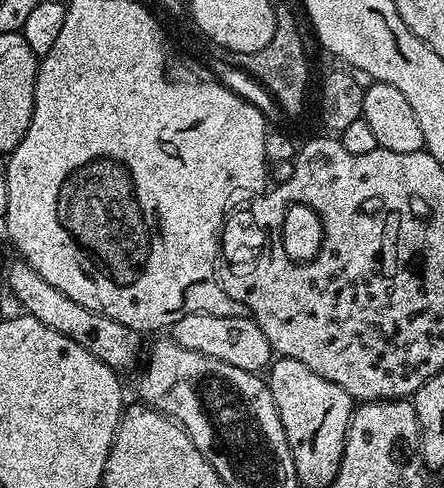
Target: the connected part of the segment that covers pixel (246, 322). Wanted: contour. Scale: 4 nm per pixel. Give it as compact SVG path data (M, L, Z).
M206 313L183 315L183 319L171 327L171 339L179 343L179 347L187 347L187 351L231 363L231 367L239 367L239 371L248 373L260 374L268 370L275 357L271 343L267 343L267 335L263 335L263 331L250 316L220 317Z

